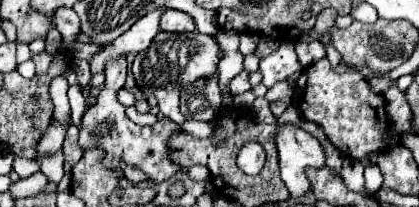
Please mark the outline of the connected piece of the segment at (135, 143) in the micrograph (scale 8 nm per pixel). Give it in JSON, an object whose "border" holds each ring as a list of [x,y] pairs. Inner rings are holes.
{"border":[[[118,59],[116,63],[108,63],[106,81],[104,81],[104,87],[100,89],[100,93],[98,93],[98,101],[82,117],[78,145],[84,151],[102,149],[104,151],[102,165],[108,167],[110,171],[114,171],[118,177],[120,175],[124,177],[124,171],[120,169],[120,163],[126,161],[128,165],[134,165],[134,167],[142,169],[148,175],[148,179],[152,179],[154,183],[162,183],[182,169],[180,165],[176,165],[170,159],[170,149],[168,149],[170,137],[176,135],[180,131],[180,127],[168,117],[162,117],[154,125],[148,125],[148,127],[132,123],[124,113],[126,107],[116,97],[118,91],[124,87],[124,83],[126,83],[126,59]]]}

